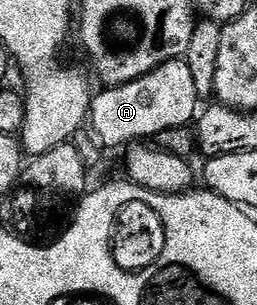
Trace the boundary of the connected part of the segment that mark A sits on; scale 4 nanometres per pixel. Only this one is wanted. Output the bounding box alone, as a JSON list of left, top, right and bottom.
[88,58,199,149]

